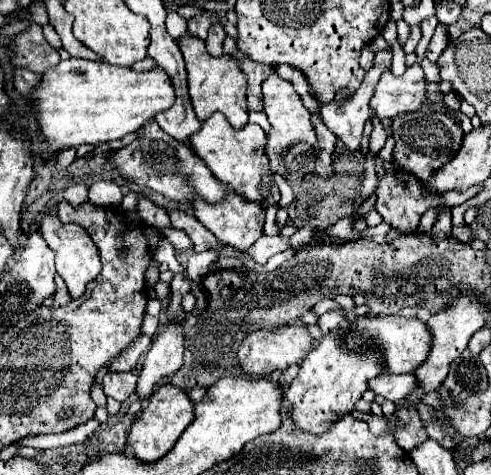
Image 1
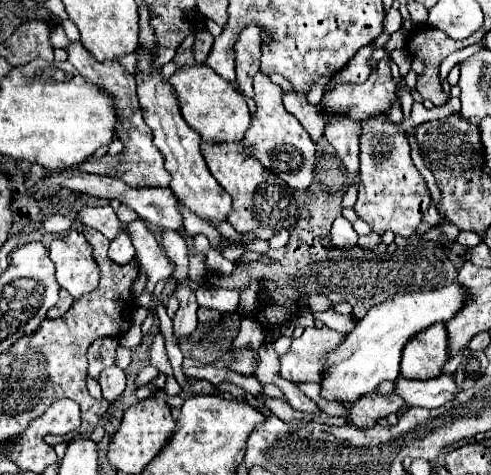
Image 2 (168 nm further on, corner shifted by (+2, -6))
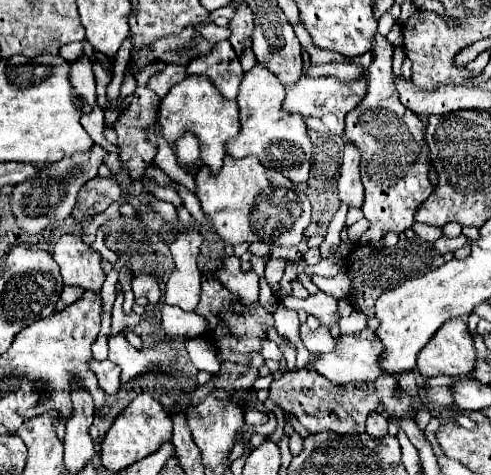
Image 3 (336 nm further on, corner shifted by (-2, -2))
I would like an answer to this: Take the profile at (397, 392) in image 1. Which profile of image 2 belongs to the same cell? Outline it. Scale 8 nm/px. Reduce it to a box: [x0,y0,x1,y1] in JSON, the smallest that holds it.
[395,375,461,409]

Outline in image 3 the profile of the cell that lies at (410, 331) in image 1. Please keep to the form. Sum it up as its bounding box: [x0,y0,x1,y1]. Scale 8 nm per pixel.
[417,319,473,377]

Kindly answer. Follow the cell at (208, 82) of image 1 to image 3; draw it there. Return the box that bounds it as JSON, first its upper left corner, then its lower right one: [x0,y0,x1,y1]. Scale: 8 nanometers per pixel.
[159,75,241,173]

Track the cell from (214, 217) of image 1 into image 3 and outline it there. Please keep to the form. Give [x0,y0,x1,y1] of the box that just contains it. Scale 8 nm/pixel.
[173,131,201,175]

